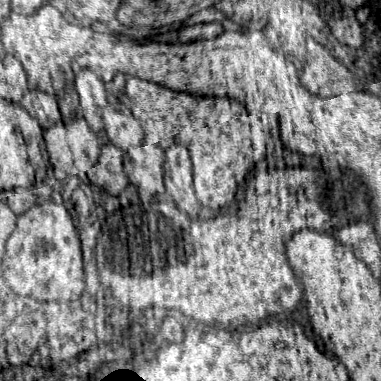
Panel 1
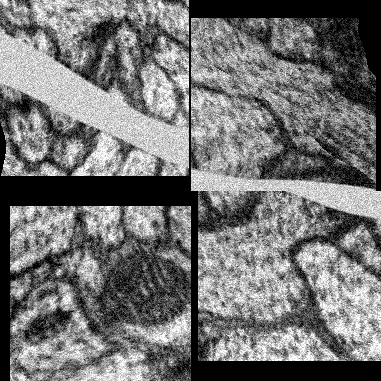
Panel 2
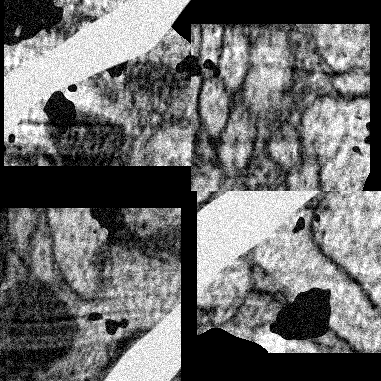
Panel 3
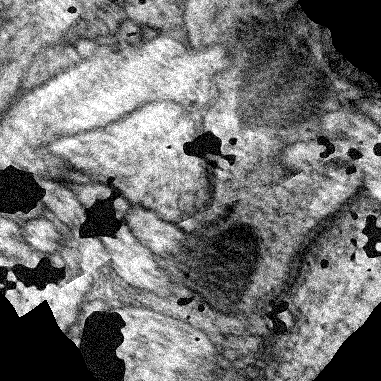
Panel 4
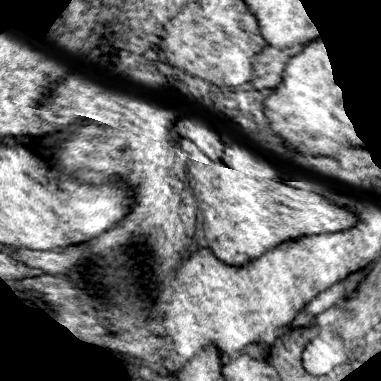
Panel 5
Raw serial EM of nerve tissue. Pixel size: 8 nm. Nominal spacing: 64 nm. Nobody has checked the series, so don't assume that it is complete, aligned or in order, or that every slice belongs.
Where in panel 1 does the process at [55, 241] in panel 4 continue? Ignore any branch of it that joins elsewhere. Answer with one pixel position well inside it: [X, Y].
[42, 107]

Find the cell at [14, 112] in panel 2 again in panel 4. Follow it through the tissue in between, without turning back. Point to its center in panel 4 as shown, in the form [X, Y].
[3, 233]

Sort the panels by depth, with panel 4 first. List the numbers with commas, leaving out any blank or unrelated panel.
4, 3, 5, 1, 2

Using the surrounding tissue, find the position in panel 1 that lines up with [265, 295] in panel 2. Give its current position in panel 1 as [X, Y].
[247, 294]

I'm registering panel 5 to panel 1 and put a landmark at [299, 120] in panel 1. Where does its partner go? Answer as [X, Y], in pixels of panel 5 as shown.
[205, 283]

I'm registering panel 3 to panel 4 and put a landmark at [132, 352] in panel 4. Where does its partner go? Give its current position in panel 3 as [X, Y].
[362, 34]

